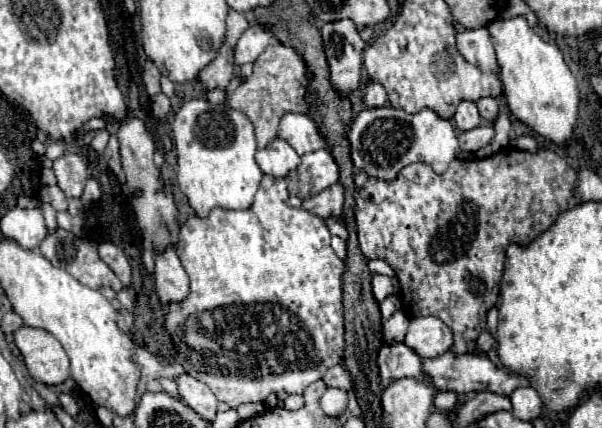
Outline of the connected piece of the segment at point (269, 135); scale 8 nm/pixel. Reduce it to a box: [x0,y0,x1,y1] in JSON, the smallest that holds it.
[226,42,308,148]

